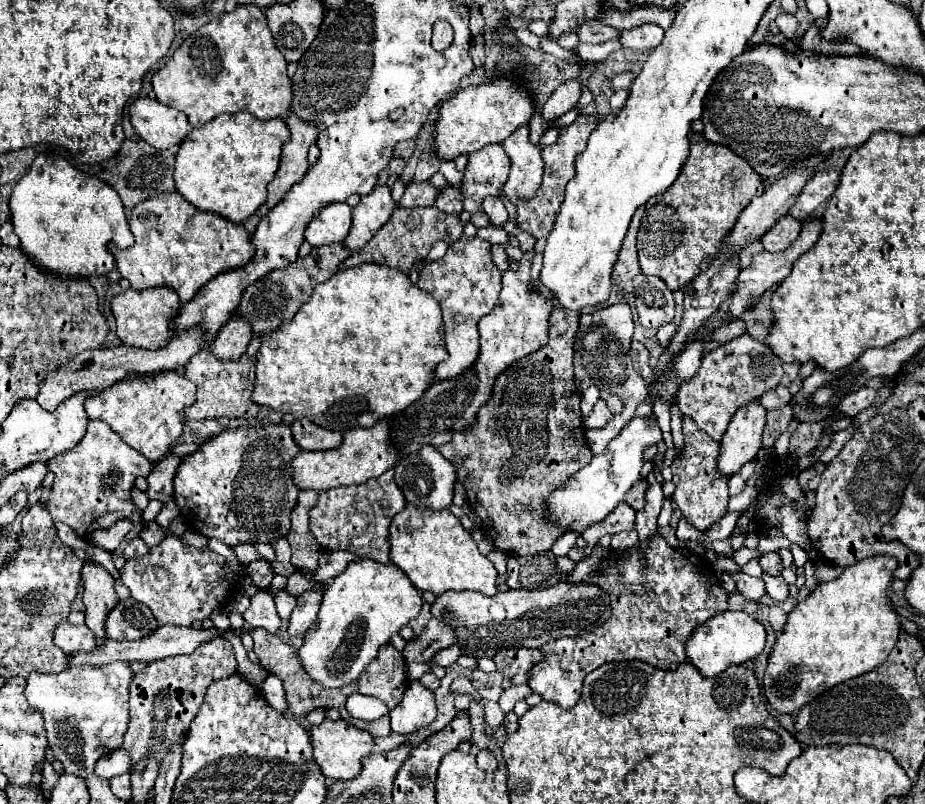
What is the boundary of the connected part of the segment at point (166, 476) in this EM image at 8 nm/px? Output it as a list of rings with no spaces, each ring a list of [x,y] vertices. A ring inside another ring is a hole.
[[[168,455],[164,457],[148,475],[148,489],[144,491],[148,499],[160,499],[160,501],[170,501],[174,495],[172,489],[172,477],[180,465],[182,457]]]

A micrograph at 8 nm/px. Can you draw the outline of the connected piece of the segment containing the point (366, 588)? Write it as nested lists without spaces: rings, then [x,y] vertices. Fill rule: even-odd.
[[[356,559],[352,561],[344,573],[340,573],[324,591],[322,607],[308,629],[302,647],[298,649],[298,657],[308,673],[308,677],[324,687],[344,687],[360,677],[360,673],[376,659],[382,645],[390,641],[394,633],[398,633],[410,619],[420,613],[422,595],[410,583],[410,579],[396,565],[382,565],[372,559]]]

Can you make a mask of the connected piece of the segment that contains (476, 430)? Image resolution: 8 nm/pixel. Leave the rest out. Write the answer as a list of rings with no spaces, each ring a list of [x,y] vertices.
[[[556,305],[548,321],[548,345],[532,355],[526,355],[524,359],[518,359],[496,379],[492,399],[478,411],[472,431],[454,435],[446,445],[438,447],[438,451],[456,467],[456,475],[464,483],[470,509],[482,521],[482,531],[488,537],[494,537],[490,541],[502,553],[536,555],[540,551],[552,549],[556,539],[566,531],[548,519],[546,497],[552,491],[564,487],[566,481],[570,481],[574,473],[586,467],[592,459],[592,453],[584,441],[580,391],[572,373],[572,347],[580,325],[580,313]]]

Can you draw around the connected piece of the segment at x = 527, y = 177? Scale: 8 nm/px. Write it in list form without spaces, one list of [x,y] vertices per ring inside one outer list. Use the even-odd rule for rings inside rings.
[[[528,127],[516,129],[502,141],[502,147],[512,161],[510,177],[504,185],[506,199],[514,205],[532,199],[542,183],[542,155],[536,145],[528,143]]]

